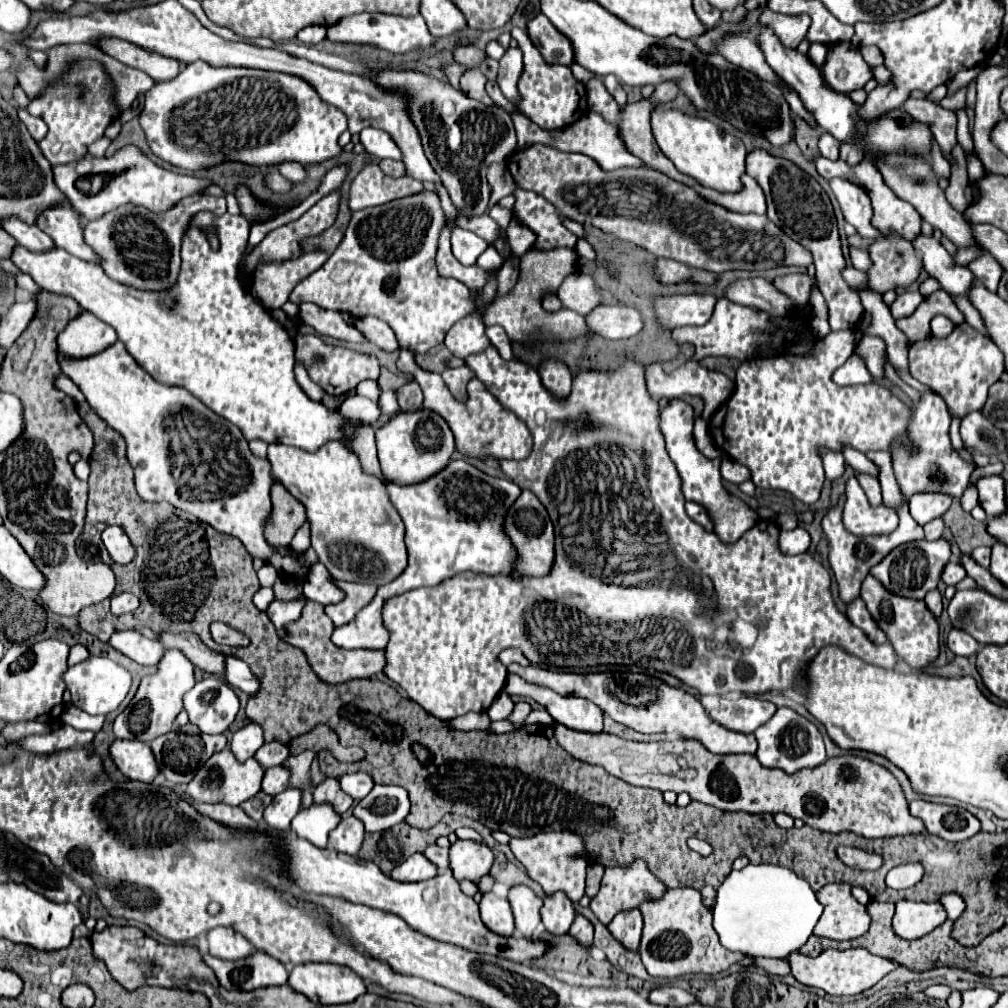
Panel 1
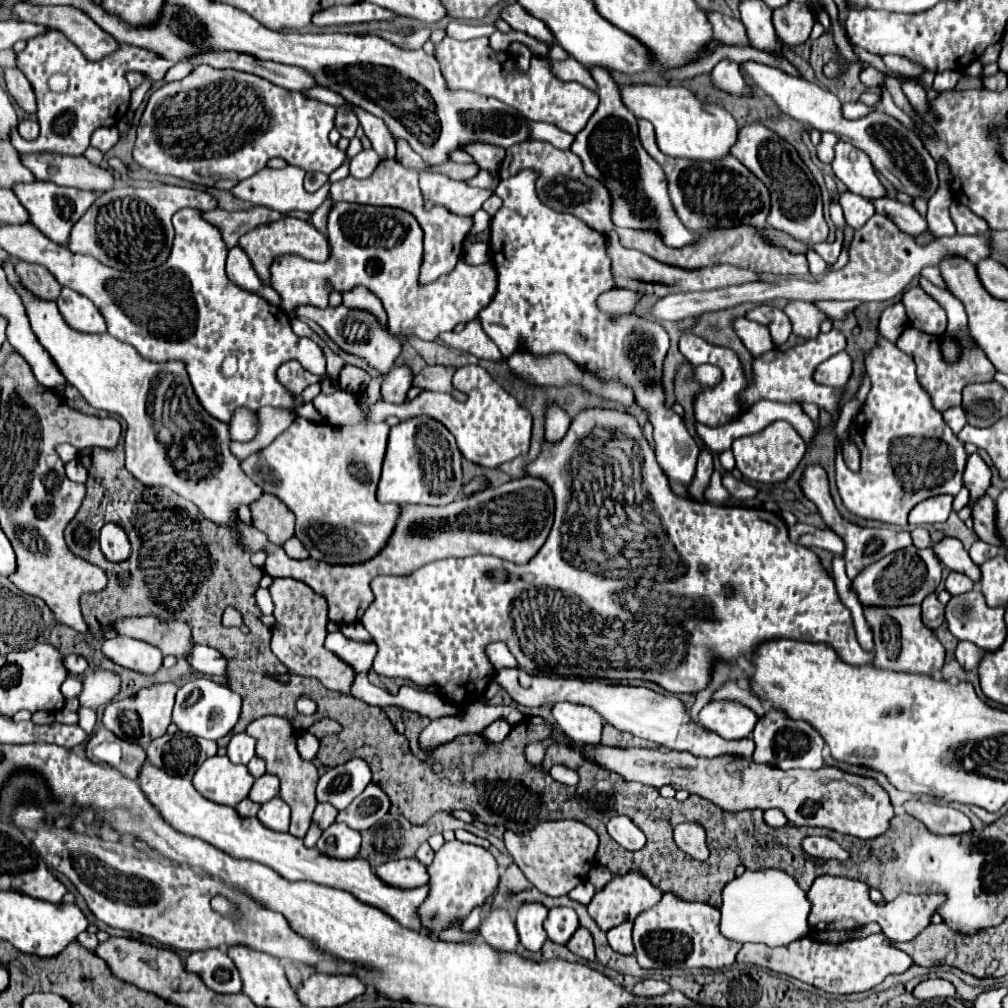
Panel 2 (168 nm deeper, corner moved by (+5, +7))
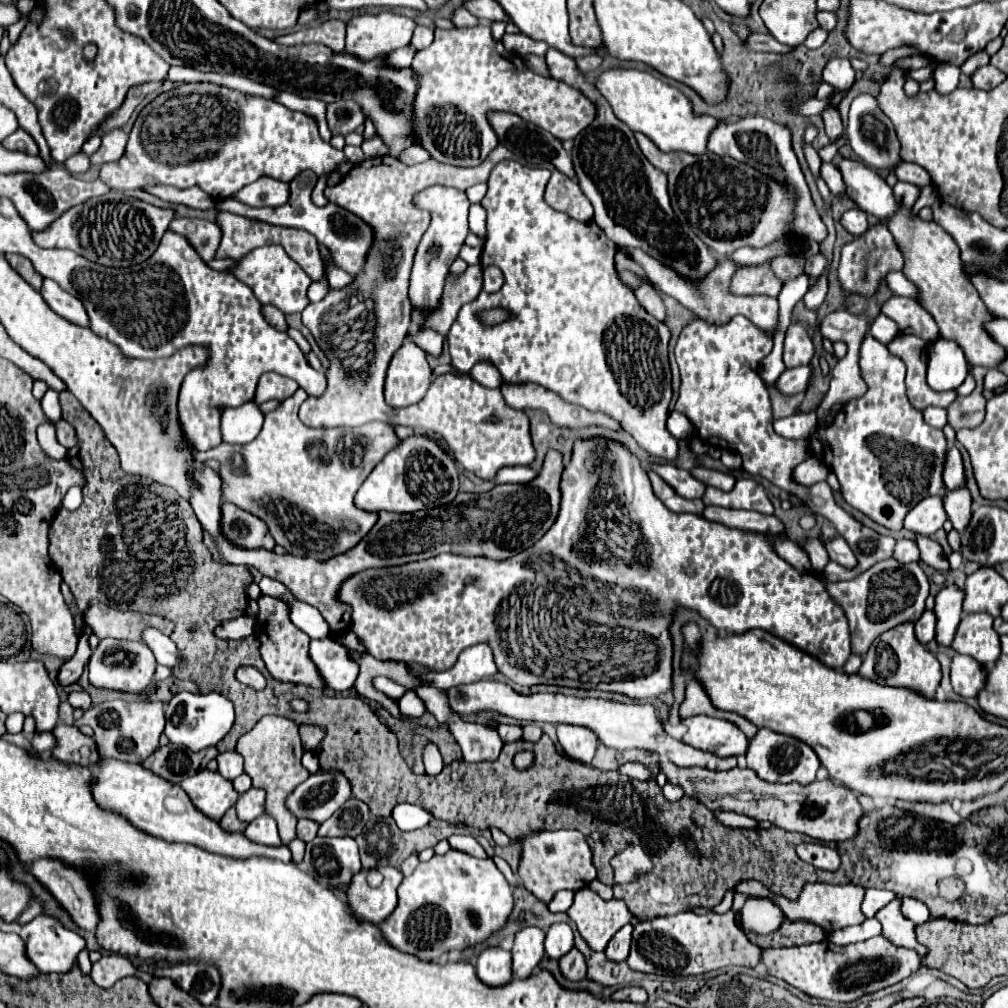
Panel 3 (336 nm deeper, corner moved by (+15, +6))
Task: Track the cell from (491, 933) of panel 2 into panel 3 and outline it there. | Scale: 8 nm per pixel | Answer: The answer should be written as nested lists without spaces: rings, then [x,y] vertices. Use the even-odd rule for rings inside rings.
[[[488,946],[478,956],[476,974],[488,986],[502,986],[512,978],[512,954],[500,946]]]

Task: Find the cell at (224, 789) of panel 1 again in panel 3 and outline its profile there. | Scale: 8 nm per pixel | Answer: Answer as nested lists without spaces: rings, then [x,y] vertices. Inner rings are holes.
[[[208,768],[182,780],[180,786],[186,790],[194,806],[214,820],[220,820],[224,812],[232,808],[238,800],[238,794],[232,788],[232,782],[220,776],[220,772],[208,770]]]

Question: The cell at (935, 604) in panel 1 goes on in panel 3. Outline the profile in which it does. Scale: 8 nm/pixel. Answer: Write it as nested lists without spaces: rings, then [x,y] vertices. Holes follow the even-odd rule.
[[[924,610],[920,620],[916,622],[916,638],[922,644],[928,644],[936,632],[936,614],[932,610]]]

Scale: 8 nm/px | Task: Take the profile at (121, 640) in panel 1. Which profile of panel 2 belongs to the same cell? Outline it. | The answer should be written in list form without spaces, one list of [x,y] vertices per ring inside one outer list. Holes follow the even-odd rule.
[[[118,635],[102,643],[102,653],[116,665],[144,675],[154,675],[162,667],[164,659],[154,645]]]

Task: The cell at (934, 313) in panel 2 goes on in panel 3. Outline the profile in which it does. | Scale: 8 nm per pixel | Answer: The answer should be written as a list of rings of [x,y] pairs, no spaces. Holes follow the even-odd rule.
[[[892,296],[882,304],[882,314],[892,318],[900,332],[914,334],[924,338],[926,342],[934,342],[938,338],[938,324],[932,314],[922,308],[916,300],[904,296]]]

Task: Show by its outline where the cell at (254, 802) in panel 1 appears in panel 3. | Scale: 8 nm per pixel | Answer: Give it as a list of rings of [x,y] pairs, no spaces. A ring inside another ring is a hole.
[[[230,808],[230,810],[224,814],[224,818],[220,820],[220,824],[222,824],[224,830],[244,830],[244,826],[246,826],[246,822],[242,822],[242,820],[236,816],[236,808]]]

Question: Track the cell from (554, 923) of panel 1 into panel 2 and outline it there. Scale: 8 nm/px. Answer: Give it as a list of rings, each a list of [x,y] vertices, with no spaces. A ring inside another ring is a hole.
[[[554,907],[548,913],[544,929],[546,929],[550,941],[554,941],[558,945],[566,945],[570,941],[570,937],[574,935],[574,931],[578,929],[578,915],[570,907]]]

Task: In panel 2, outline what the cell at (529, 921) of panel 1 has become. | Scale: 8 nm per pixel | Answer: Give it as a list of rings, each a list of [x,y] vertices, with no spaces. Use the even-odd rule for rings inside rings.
[[[538,903],[522,905],[516,915],[516,929],[520,935],[520,943],[522,943],[522,947],[526,947],[532,953],[540,951],[544,941],[548,939],[544,927],[542,927],[546,917],[548,917],[548,909]]]

